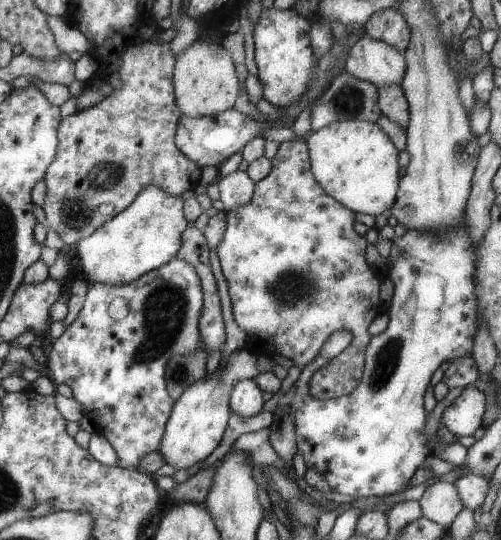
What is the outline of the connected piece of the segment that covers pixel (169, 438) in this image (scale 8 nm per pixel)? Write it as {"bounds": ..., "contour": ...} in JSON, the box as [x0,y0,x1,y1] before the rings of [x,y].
{"bounds":[157,348,261,471],"contour":[[[243,348],[231,352],[221,366],[217,366],[209,376],[203,376],[189,384],[181,396],[174,401],[172,410],[159,440],[157,452],[163,456],[163,465],[177,471],[186,471],[196,463],[201,463],[219,445],[227,418],[229,418],[229,392],[233,384],[241,378],[256,378],[261,372],[255,356]]]}

